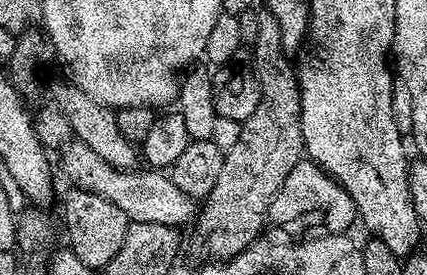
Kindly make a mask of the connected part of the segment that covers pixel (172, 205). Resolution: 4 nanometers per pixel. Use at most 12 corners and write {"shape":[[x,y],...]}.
{"shape":[[76,140],[60,151],[76,189],[130,222],[185,228],[199,206],[160,169],[120,170]]}

